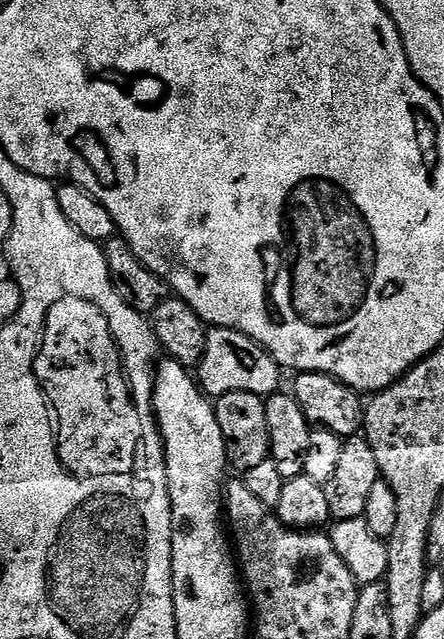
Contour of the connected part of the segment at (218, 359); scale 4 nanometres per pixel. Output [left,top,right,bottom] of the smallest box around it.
[195,329,283,399]

